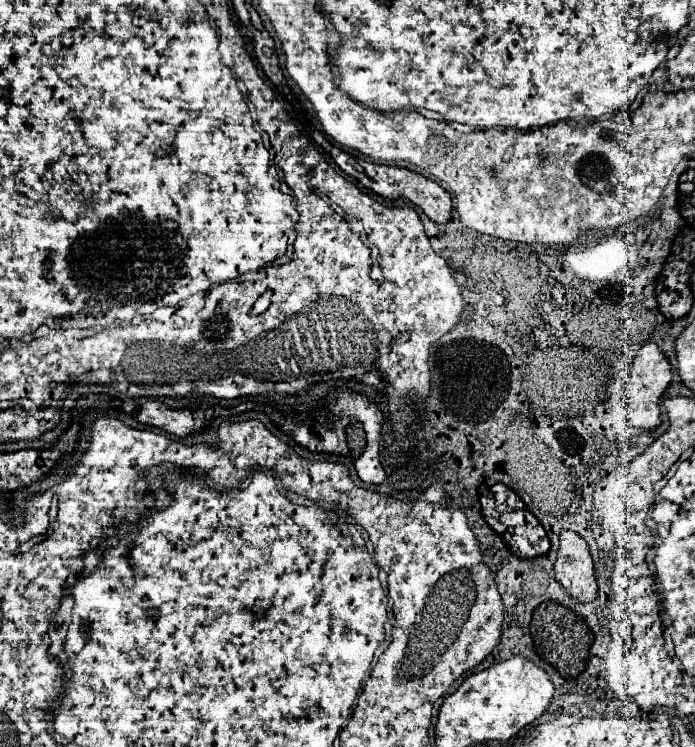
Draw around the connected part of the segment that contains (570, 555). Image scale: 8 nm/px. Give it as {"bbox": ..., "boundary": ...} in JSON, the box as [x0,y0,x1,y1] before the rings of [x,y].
{"bbox":[554,529,596,601],"boundary":[[[566,529],[560,533],[554,577],[578,601],[592,601],[596,597],[594,563],[586,541],[576,531]]]}

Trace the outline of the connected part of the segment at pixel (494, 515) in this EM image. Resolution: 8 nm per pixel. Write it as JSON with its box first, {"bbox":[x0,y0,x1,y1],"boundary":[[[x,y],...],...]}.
{"bbox":[478,483,550,557],"boundary":[[[482,483],[478,487],[480,491],[480,503],[482,503],[482,515],[490,523],[490,527],[502,535],[502,539],[508,543],[508,547],[518,555],[518,557],[536,557],[544,555],[550,547],[550,541],[546,539],[546,531],[540,525],[540,521],[534,517],[534,513],[524,505],[524,501],[518,497],[516,491],[512,491],[508,485],[498,483],[490,487],[488,483]]]}

